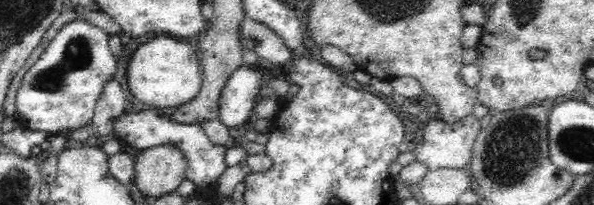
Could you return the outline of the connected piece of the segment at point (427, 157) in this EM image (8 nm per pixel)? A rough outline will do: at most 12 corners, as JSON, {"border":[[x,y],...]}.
{"border":[[473,114],[429,120],[412,153],[429,171],[466,169],[482,128]]}

